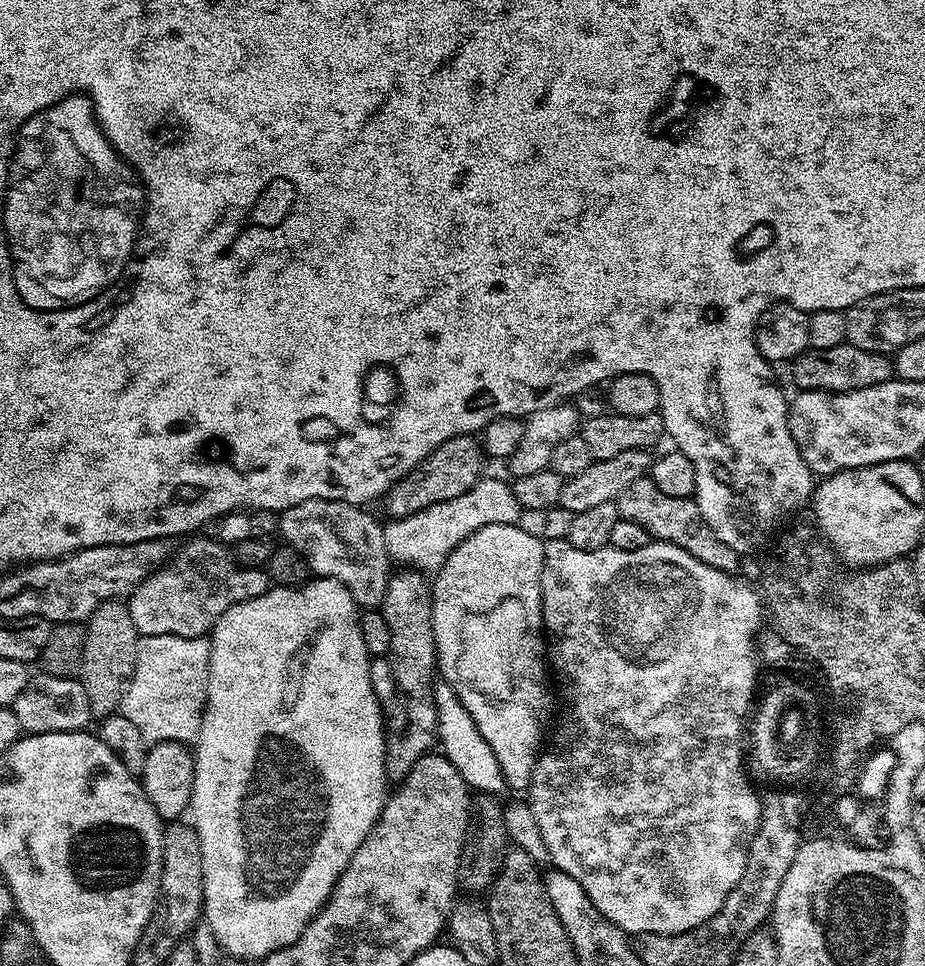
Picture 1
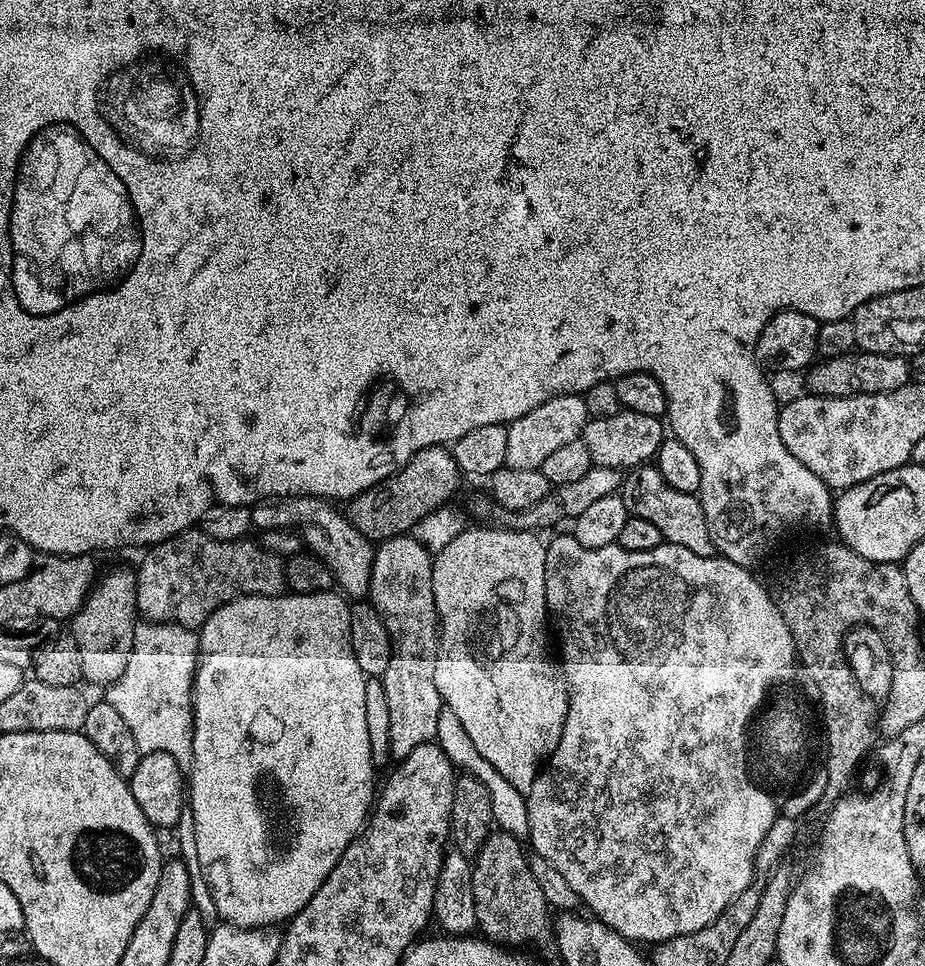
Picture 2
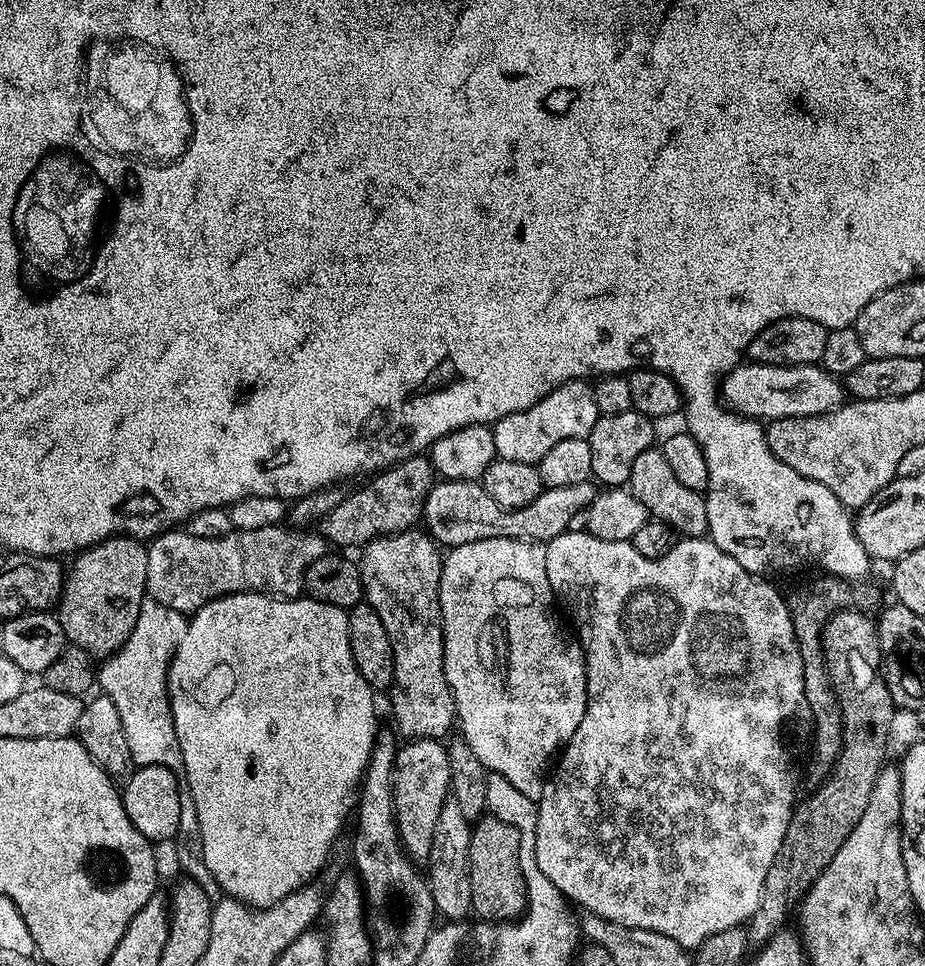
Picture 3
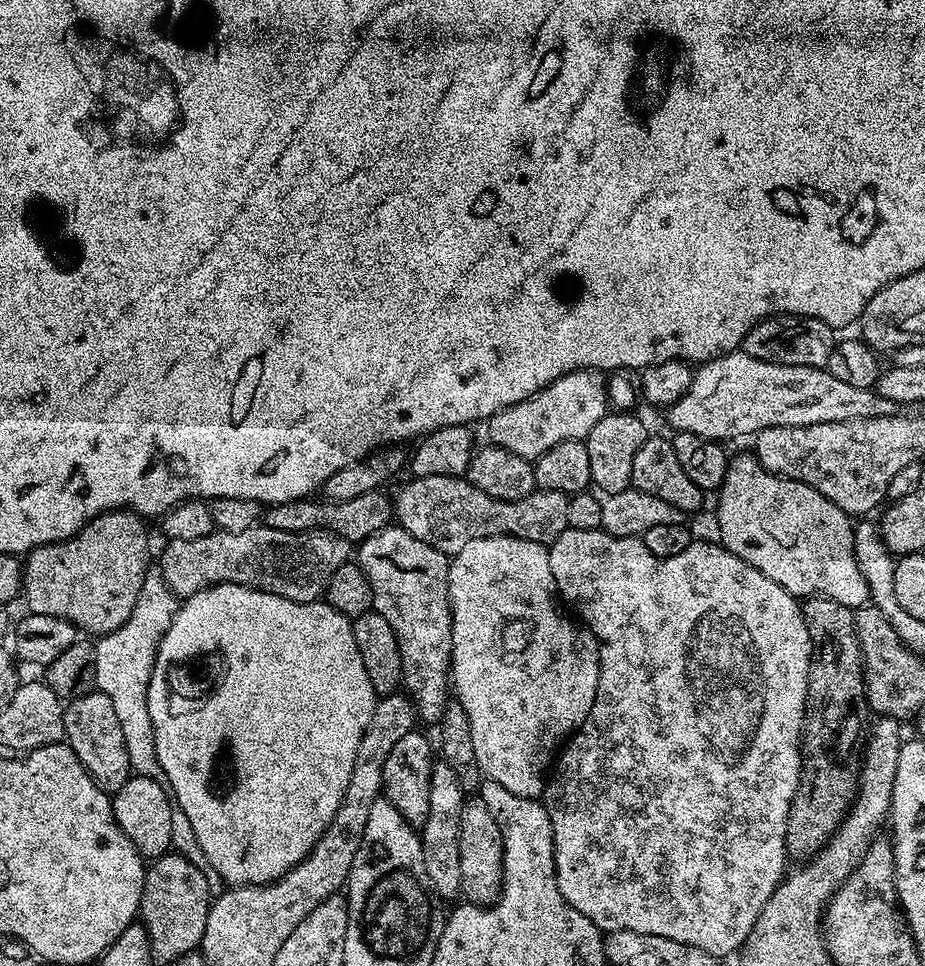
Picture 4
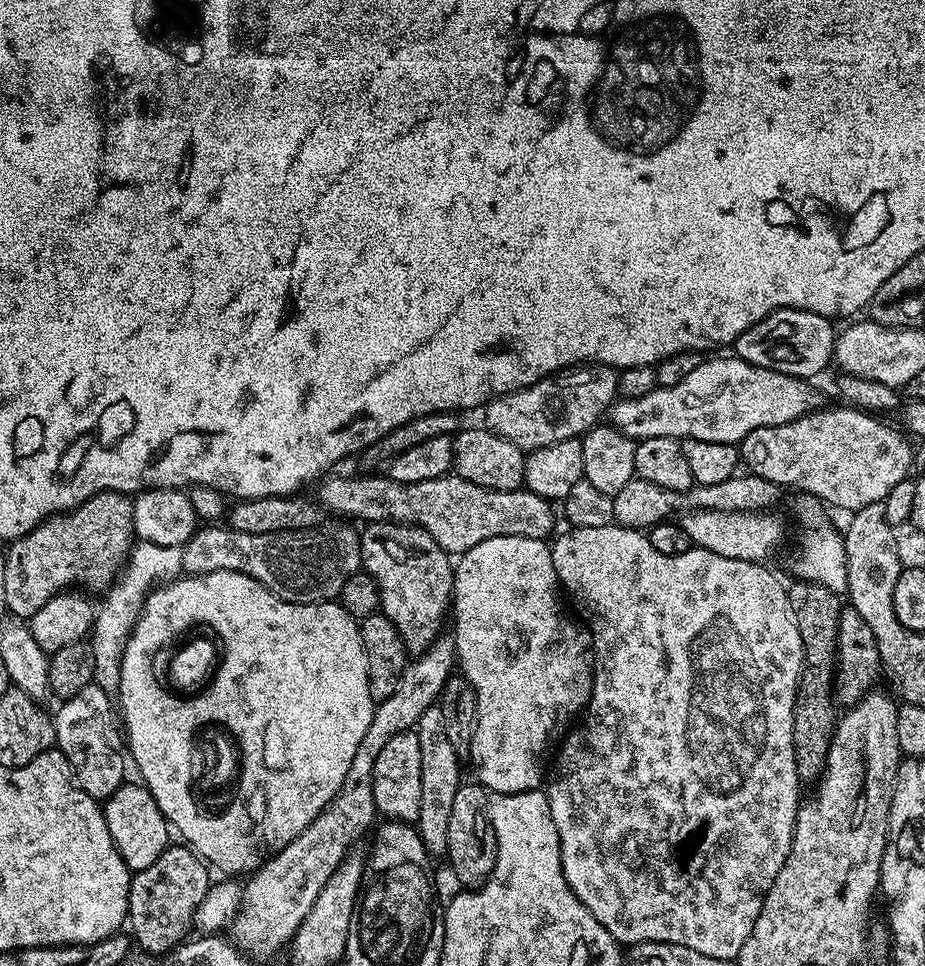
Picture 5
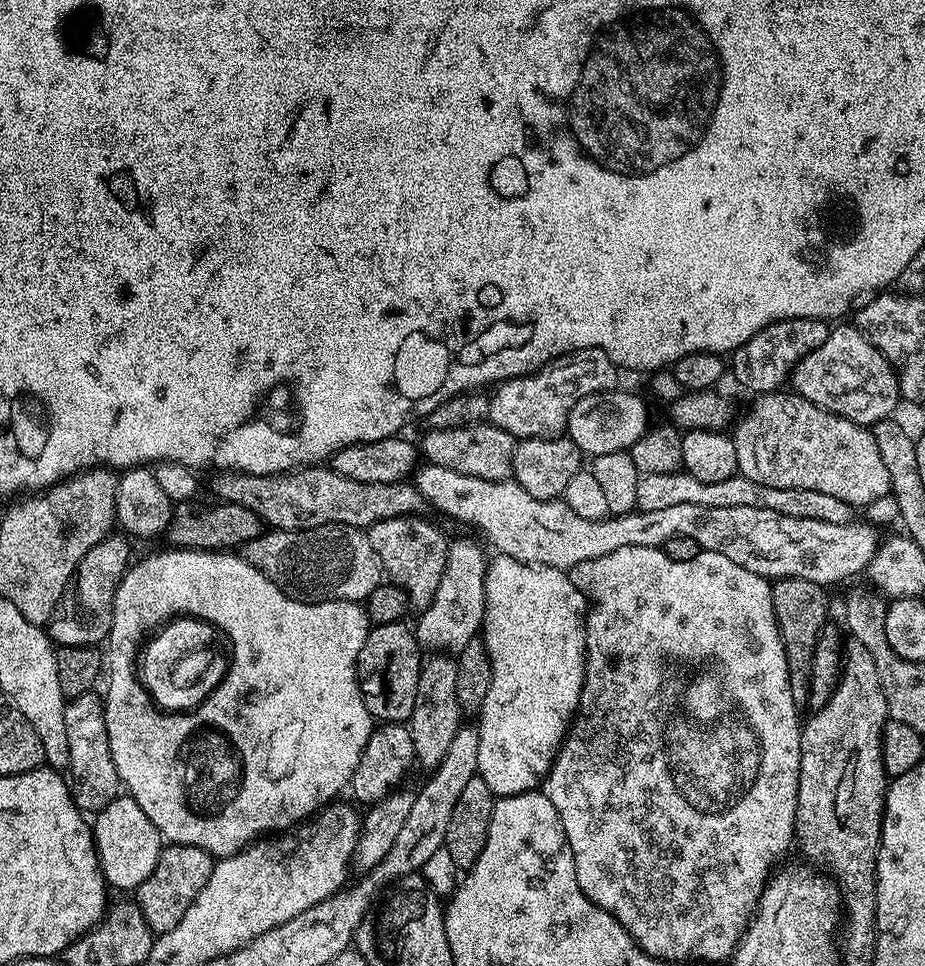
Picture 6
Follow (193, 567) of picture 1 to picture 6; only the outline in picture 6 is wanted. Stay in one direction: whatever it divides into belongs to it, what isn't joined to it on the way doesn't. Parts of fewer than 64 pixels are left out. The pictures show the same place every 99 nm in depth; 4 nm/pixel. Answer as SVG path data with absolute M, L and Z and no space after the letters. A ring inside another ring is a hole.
M323 524L322 526L314 526L313 528L293 528L291 530L266 530L258 538L254 538L250 542L242 545L243 563L261 572L266 578L270 578L270 582L274 582L274 586L278 586L278 590L282 590L293 600L302 600L305 604L317 604L318 602L326 602L327 600L350 600L353 602L365 601L382 582L382 569L379 560L376 559L376 552L373 551L368 541L367 531L355 528L354 526L346 526L345 524Z

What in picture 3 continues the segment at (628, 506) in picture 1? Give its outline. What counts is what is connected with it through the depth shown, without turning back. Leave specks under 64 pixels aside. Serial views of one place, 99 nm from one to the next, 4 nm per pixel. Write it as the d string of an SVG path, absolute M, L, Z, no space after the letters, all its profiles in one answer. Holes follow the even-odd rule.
M656 446L642 450L631 468L632 477L627 482L627 487L646 506L649 517L661 520L672 527L681 537L700 538L708 531L708 519L706 518L706 502L704 496L694 490L689 490L674 478L674 473L666 462L666 454Z

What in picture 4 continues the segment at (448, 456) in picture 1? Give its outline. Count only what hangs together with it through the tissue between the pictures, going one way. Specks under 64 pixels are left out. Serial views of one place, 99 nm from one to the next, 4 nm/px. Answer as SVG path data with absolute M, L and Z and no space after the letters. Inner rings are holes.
M375 490L361 494L358 498L350 498L349 501L305 498L273 504L267 509L266 524L267 527L274 530L290 530L291 532L326 530L327 532L336 532L350 542L359 542L370 538L375 532L381 532L384 528L389 527L393 519L393 501L389 497L388 499L384 497L382 493L384 492Z

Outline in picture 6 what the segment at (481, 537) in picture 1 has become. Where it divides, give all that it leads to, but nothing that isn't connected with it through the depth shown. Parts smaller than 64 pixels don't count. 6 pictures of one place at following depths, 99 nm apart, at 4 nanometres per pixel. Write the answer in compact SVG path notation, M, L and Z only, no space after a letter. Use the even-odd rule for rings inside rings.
M496 554L496 557L487 561L484 570L484 620L482 623L482 648L486 653L490 674L486 698L480 703L478 713L478 766L476 771L490 786L493 797L517 796L523 792L539 789L545 783L548 771L552 769L552 763L556 760L556 753L560 751L560 745L568 734L569 727L576 715L576 709L580 707L580 695L584 685L584 662L588 647L586 646L586 597L574 586L571 575L565 569L555 568L541 562L529 562L518 556Z

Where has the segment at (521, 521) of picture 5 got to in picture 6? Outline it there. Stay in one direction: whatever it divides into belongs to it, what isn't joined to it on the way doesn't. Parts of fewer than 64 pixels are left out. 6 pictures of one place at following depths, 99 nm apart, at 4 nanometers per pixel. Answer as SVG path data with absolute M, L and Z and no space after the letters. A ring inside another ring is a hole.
M309 466L278 476L224 474L216 492L229 504L255 509L272 530L313 528L323 524L345 524L367 530L379 520L395 516L411 517L420 508L422 497L415 483L358 482L338 474L331 466Z

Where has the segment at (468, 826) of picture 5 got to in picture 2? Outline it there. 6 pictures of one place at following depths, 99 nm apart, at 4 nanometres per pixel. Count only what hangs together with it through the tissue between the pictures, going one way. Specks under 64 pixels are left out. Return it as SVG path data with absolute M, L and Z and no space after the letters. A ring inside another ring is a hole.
M494 830L476 853L472 866L479 931L501 946L544 944L554 936L554 916L546 902L546 894L542 894L534 874L530 874L528 856L520 844L523 844L521 837Z

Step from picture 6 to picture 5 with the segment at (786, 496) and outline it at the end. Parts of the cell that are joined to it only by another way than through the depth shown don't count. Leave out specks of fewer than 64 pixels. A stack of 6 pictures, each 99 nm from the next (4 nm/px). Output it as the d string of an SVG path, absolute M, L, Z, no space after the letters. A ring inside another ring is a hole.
M737 474L731 476L726 482L714 482L714 486L705 484L696 484L690 490L685 492L675 492L674 490L662 490L662 486L654 486L654 482L645 480L632 479L618 490L618 494L612 497L614 502L614 514L616 515L615 523L621 528L634 528L637 530L647 530L654 527L655 524L662 524L671 521L677 514L685 512L701 512L702 510L722 510L723 512L762 512L772 510L780 500L782 489L779 484L770 482L761 476L751 474Z

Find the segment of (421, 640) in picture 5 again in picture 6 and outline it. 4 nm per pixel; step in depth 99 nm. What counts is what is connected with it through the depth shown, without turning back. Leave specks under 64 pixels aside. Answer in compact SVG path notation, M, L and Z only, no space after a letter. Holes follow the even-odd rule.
M395 516L389 520L379 520L367 529L367 533L370 546L376 552L376 559L379 560L387 579L399 587L411 607L413 604L416 610L423 610L434 598L438 582L442 582L448 544L434 525L416 519L420 518Z

